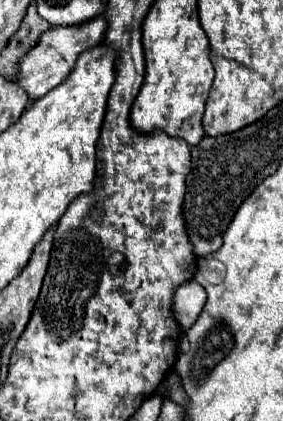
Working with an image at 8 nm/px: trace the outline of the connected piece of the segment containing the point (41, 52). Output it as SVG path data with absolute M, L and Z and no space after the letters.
M96 16L94 20L88 20L86 24L50 28L48 32L44 32L40 36L40 42L28 54L22 56L18 82L22 82L22 86L30 98L42 98L46 92L50 92L62 80L66 80L66 76L72 72L78 56L84 50L102 44L104 32L106 32L106 18L104 16Z

